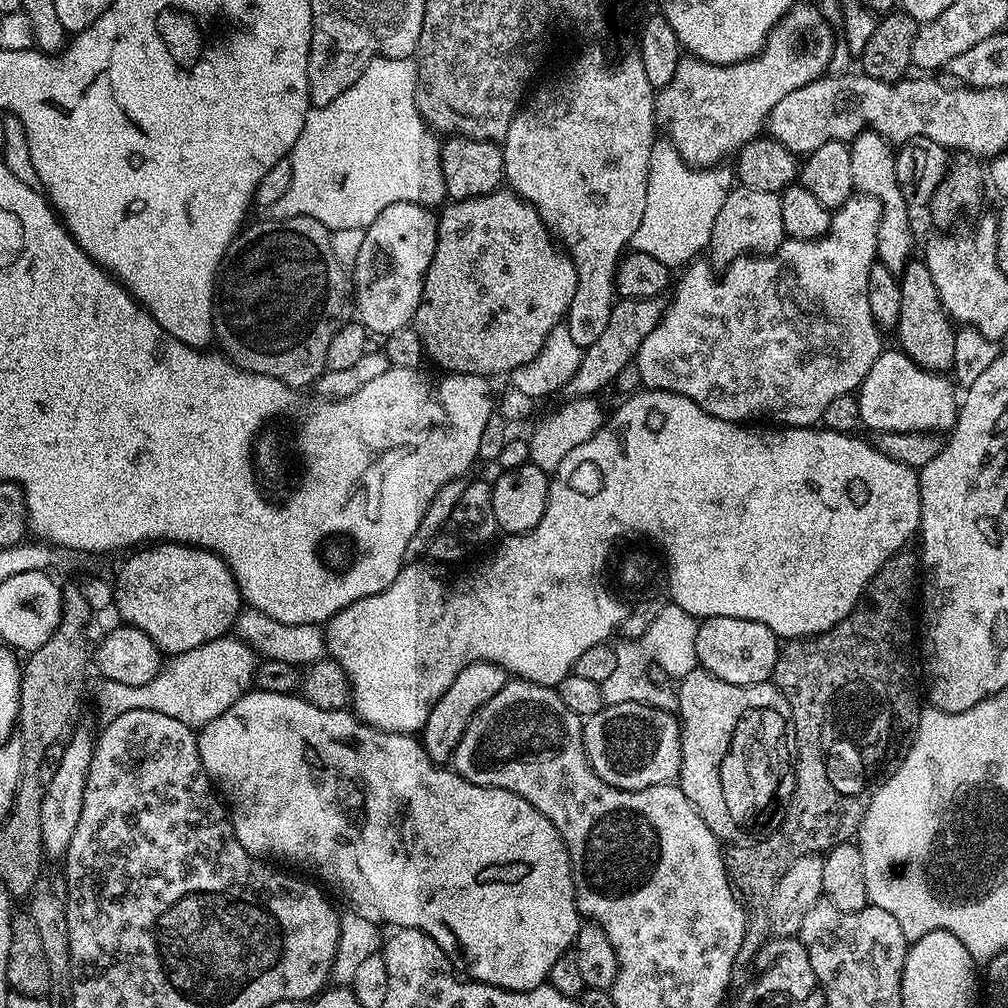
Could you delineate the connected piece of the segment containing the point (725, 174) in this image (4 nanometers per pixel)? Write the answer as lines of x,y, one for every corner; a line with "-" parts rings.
659,137
652,144
650,154
650,170
647,171
645,211
638,228
634,232
631,249
635,252
650,254
669,268
681,267
695,259
701,253
712,236
714,221
722,210
734,184
733,171
725,165
713,165
710,168
698,168
685,163
675,146
667,137

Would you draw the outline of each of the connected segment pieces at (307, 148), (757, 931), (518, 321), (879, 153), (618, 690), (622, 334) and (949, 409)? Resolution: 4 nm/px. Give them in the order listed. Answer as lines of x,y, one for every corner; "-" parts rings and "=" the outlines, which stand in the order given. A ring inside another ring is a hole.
379,55
365,66
349,88
334,98
334,102
326,102
321,108
309,107
302,122
302,134
298,134
298,142
294,142
290,153
290,187
278,202
274,202
270,209
271,219
309,216
333,232
368,228
370,222
394,202
414,202
435,209
446,200
440,145
437,133
425,124
416,106
415,59
=
901,550
896,555
891,556
882,567
878,570
878,574
874,574
874,578
870,581
864,590
856,609
846,618
842,618
842,622
838,622
830,630
820,632
816,636
806,636
803,638
792,638
781,647
776,665
772,671
772,680
776,689
786,698
786,702
790,702
790,710
792,711
792,731
796,733
796,742
794,745
794,763
796,766
796,785
794,786
794,794
788,803
788,812
784,816
783,822
780,824
779,830
771,832
769,836
762,840
753,840
746,844
731,845
724,853
724,865
728,871
728,879
732,881
732,887
736,889
747,913
748,922
744,941
742,942
742,950
738,950
737,965
744,966
748,964
760,952
760,947
772,936
772,927
770,926
770,914
772,913
772,899
774,898
774,886
778,886
778,878
782,878
782,874
786,874
786,870
794,861
803,856
811,856
813,854
823,854
829,848
833,848
835,844
847,844
859,833
860,823
866,814
866,810
872,801
872,793
874,791
874,783
872,779
876,776
876,771
884,764
884,759
888,756
888,751
895,746
896,740
911,737
916,729
920,727
920,714
922,711
922,703
920,704
920,696
922,700
922,692
916,689
916,672
912,669
912,603
918,600
918,580
916,584
916,568
918,572
918,556
915,551
=
501,186
495,192
470,198
469,200
454,200
445,203
439,209
436,221
436,245
434,246
434,258
430,258
430,266
426,270
426,278
422,286
422,298
418,302
414,327
420,341
424,347
424,355
430,361
440,367
445,373
461,372
462,374
474,374
485,378
492,376
507,377
515,368
520,368
527,360
531,360
541,346
546,342
546,338
555,328
561,327
563,318
572,308
572,299
578,286
578,274
576,267
567,252
554,239
547,226
542,222
542,218
532,208
527,200
517,196
515,192
507,187
=
874,131
859,132
850,141
850,167
854,173
854,189
857,193
872,196
880,203
880,225
876,239
876,255
879,263
894,273
901,273
908,263
912,252
912,224
908,221
910,205
902,198
898,186
896,153
893,145
884,136
=
671,602
665,603
658,615
660,624
652,622
646,632
633,639
632,656
624,656
624,660
617,660
622,668
614,666
613,674
606,678
601,688
610,688
614,692
602,692
612,694
606,704
621,704
622,702
638,701
647,703
650,699
649,670
652,667
659,668
667,673
669,677
682,678
690,670
698,666
697,651
694,648
694,641
697,637
697,626
699,621
686,610
-
668,620
680,620
680,624
668,624
=
654,296
641,300
617,299
610,310
610,322
603,324
599,329
600,337
589,348
583,349
578,370
574,378
570,378
570,382
564,385
563,395
568,398
595,397
596,392
602,391
611,380
612,383
619,381
621,374
635,361
650,330
654,330
654,326
658,326
658,322
664,317
665,307
665,301
=
899,350
881,351
880,356
870,366
870,374
858,389
860,402
860,423
872,432
934,432
947,433
956,427
956,413
958,411
957,385
947,375
931,372
918,366
905,352

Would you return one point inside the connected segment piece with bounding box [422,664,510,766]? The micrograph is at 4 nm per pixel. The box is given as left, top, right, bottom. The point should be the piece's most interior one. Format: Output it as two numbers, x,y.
476,684

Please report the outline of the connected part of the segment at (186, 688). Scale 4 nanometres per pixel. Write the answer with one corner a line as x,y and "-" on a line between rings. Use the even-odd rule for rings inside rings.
235,635
219,636
214,642
194,646
194,650
175,653
158,675
146,686
122,686
122,682
101,679
100,716
107,722
130,710
154,710
170,718
178,718
193,730
205,728
214,718
226,714
234,702
253,687
258,657
250,645

